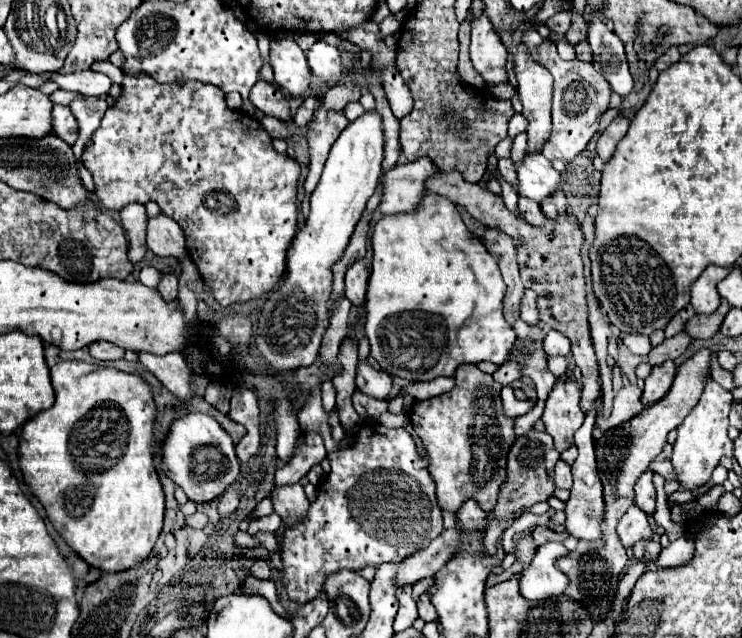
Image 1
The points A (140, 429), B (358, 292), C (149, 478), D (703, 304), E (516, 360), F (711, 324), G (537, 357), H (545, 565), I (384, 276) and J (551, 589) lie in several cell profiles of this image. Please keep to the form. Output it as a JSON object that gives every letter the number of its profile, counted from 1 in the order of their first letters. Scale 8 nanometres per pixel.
{"A":1,"B":2,"C":1,"D":3,"E":4,"F":5,"G":4,"H":6,"I":7,"J":6}

